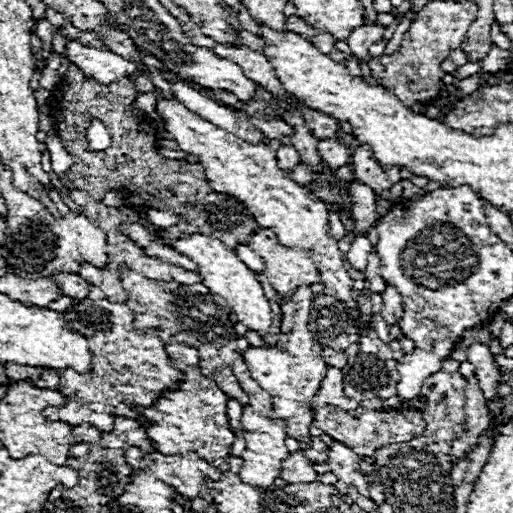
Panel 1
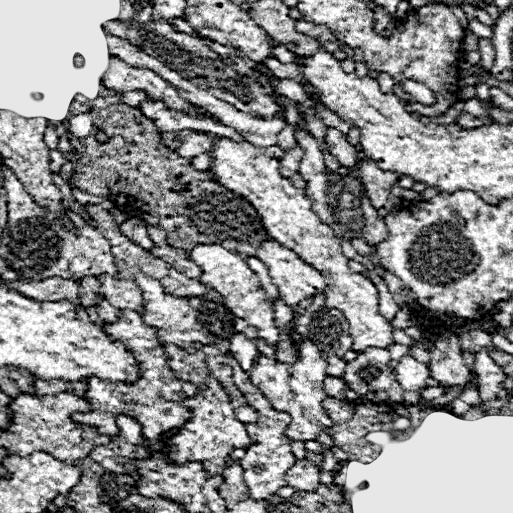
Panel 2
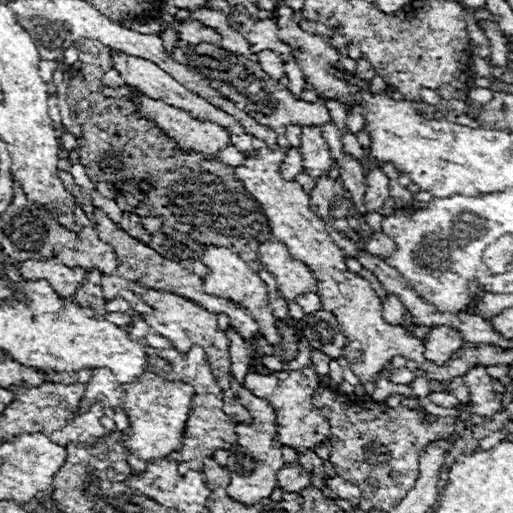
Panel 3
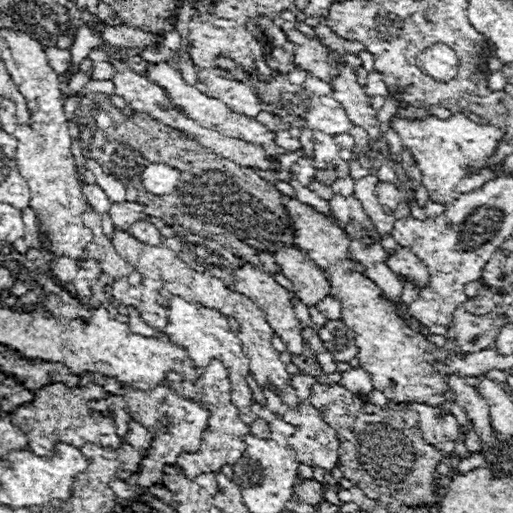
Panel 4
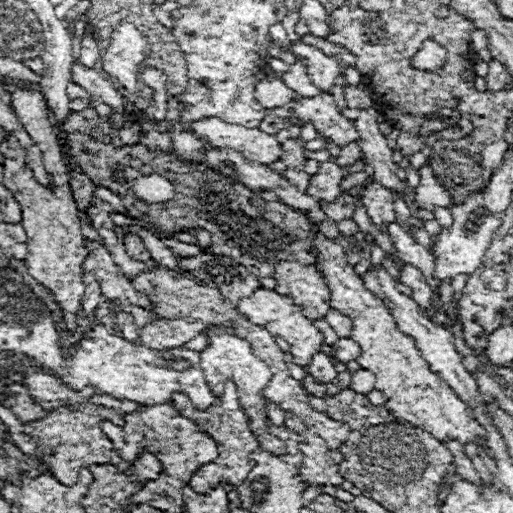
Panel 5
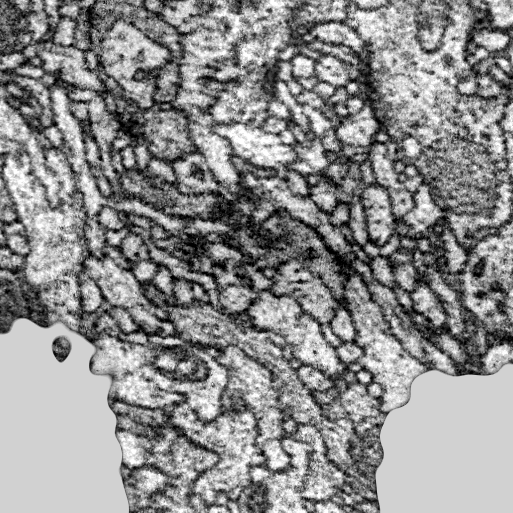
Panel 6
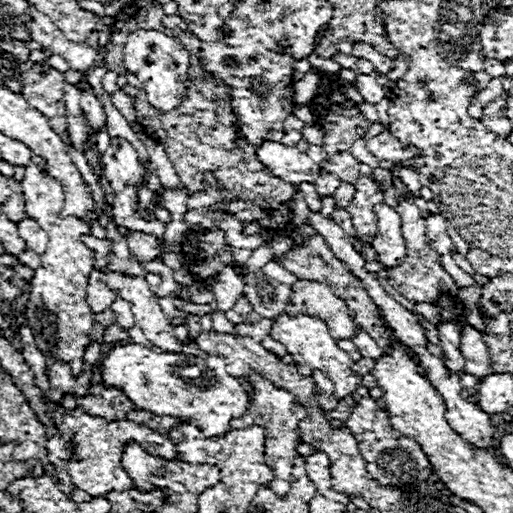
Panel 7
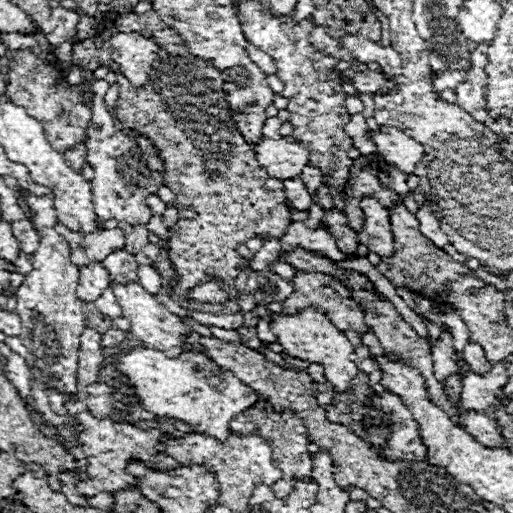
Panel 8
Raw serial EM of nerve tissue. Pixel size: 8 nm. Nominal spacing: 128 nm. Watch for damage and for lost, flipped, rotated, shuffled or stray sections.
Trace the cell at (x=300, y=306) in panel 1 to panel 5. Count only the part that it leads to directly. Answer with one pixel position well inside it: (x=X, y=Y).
(x=321, y=466)

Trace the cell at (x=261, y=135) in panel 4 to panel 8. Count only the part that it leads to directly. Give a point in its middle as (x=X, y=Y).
(x=284, y=161)

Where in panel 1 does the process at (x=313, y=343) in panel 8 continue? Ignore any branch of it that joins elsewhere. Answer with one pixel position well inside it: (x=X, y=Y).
(x=223, y=272)

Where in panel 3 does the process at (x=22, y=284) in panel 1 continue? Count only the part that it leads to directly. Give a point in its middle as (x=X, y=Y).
(x=65, y=281)

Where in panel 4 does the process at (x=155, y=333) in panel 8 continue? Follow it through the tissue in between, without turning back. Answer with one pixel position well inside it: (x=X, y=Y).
(x=102, y=250)

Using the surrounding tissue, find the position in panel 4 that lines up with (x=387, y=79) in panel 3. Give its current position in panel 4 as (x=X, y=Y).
(x=399, y=80)

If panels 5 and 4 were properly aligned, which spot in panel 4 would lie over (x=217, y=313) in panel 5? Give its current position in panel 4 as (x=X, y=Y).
(x=218, y=304)

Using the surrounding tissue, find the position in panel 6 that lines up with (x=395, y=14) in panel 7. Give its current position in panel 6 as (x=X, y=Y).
(x=372, y=0)

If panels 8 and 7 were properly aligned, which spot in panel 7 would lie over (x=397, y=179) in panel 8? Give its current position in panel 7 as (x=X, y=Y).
(x=412, y=195)

